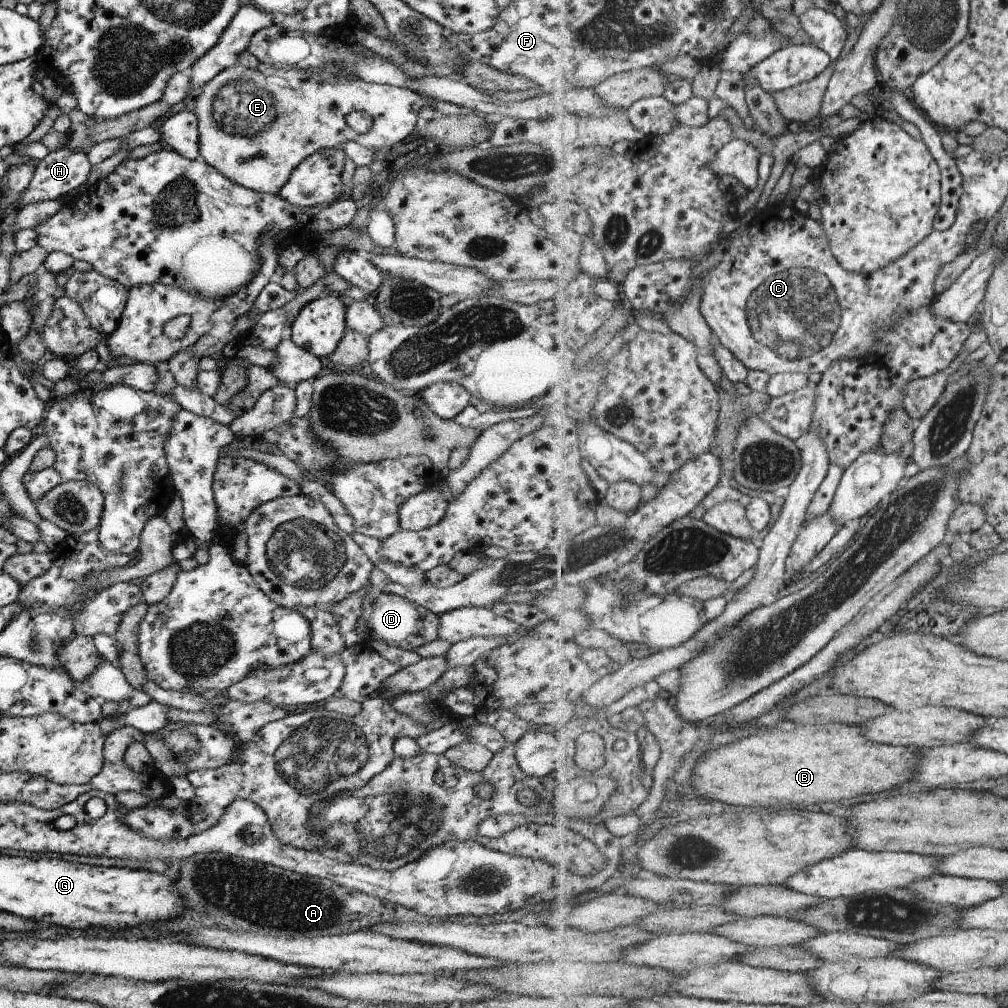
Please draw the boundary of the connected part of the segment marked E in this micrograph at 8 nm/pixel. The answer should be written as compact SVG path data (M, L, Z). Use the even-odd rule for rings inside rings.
M261 63L257 69L241 64L223 69L211 77L196 97L194 115L198 130L198 151L209 166L221 176L256 193L277 195L285 184L289 173L306 156L324 148L343 147L347 140L353 140L372 152L382 155L393 144L401 142L413 132L417 122L417 112L425 104L434 108L437 116L467 114L466 110L451 103L423 98L407 87L366 83L361 79L346 81L331 79L319 82L310 75L306 66L273 66ZM351 111L365 111L372 120L370 129L359 134L352 131L344 122L345 115Z

